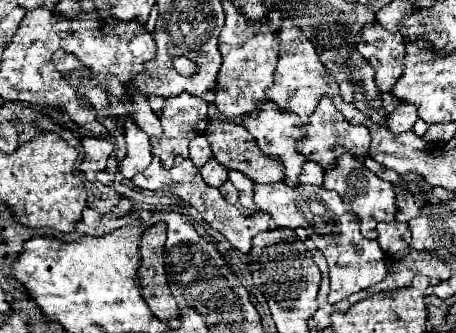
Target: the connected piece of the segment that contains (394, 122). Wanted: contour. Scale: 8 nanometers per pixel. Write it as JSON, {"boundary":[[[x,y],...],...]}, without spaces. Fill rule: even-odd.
{"boundary":[[[398,104],[398,108],[388,114],[386,128],[388,128],[394,136],[398,136],[398,134],[402,134],[402,132],[412,130],[412,126],[414,126],[416,120],[418,120],[416,108],[412,108],[412,104]]]}

